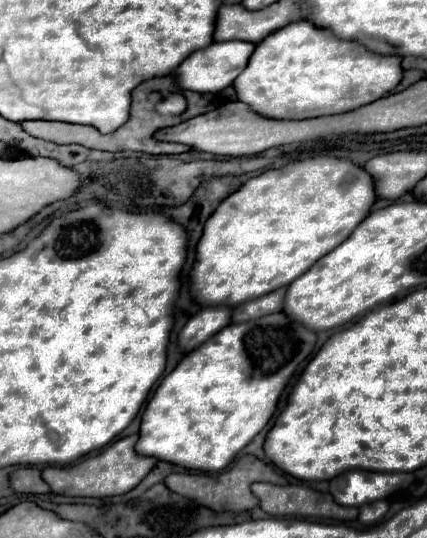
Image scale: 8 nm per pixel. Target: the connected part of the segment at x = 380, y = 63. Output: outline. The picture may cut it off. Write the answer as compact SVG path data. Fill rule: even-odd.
M297 21L277 29L275 33L265 37L265 41L259 41L255 45L247 69L233 81L233 87L237 99L241 99L259 115L265 115L269 119L311 119L347 113L367 103L373 103L385 97L385 93L391 93L399 85L401 77L401 57L373 55L365 51L365 47L361 47L359 43L341 41L333 37L333 33L313 27L309 21Z

